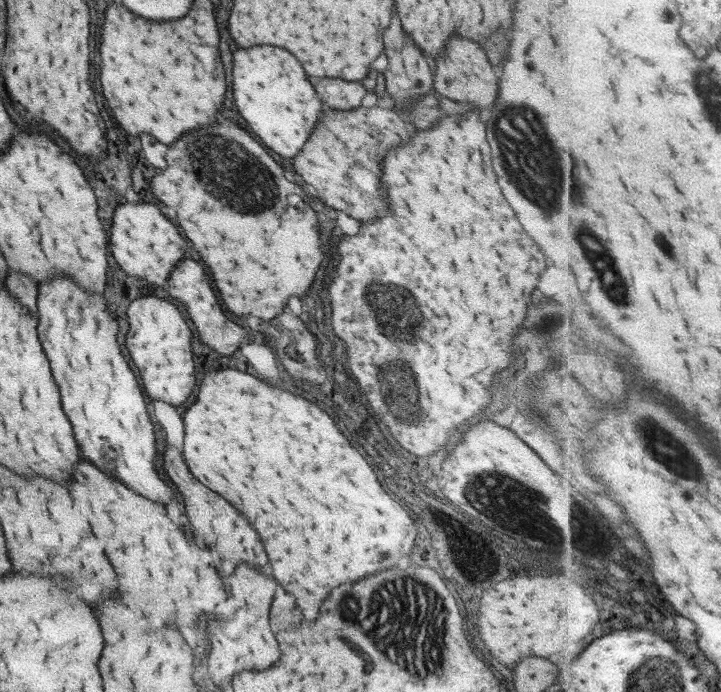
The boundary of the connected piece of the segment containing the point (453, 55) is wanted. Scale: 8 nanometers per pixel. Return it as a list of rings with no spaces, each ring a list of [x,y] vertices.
[[[450,36],[443,51],[435,56],[433,87],[438,94],[463,104],[465,107],[478,107],[480,110],[493,107],[499,88],[499,71],[488,62],[486,54],[478,44],[462,36]]]

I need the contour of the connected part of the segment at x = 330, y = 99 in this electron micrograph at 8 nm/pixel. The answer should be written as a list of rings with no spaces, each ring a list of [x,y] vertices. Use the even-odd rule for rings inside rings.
[[[320,78],[318,82],[312,82],[318,96],[332,108],[340,110],[350,110],[359,107],[362,98],[367,93],[362,84],[358,82],[348,82],[348,80],[338,80],[338,78]]]

